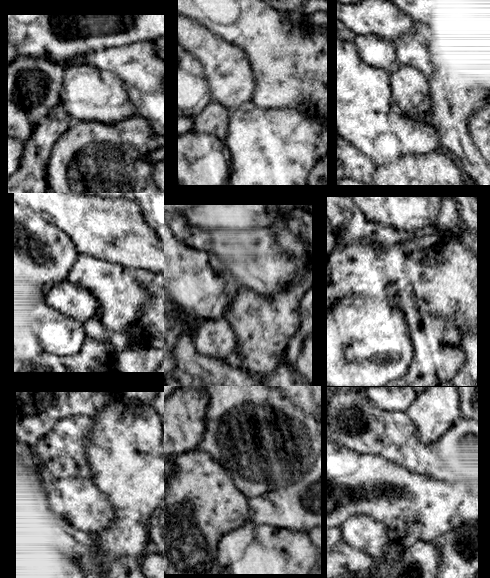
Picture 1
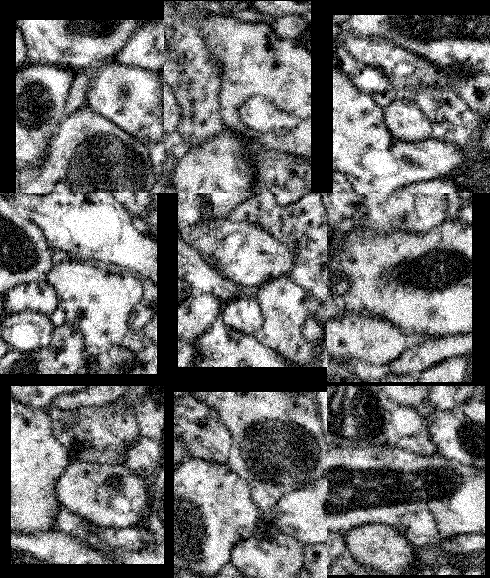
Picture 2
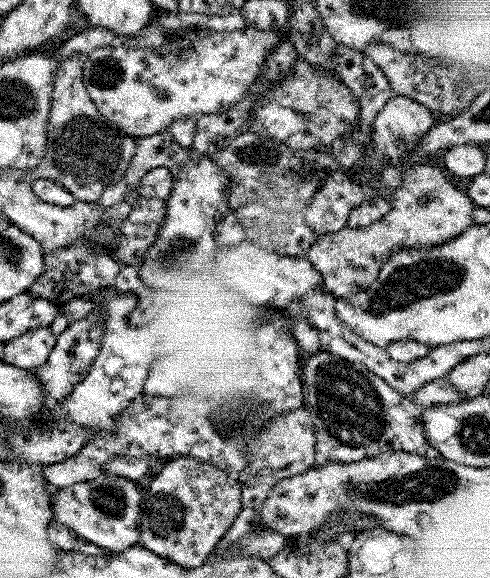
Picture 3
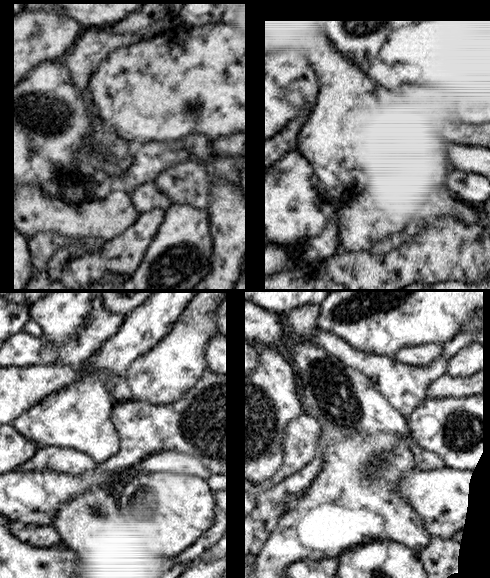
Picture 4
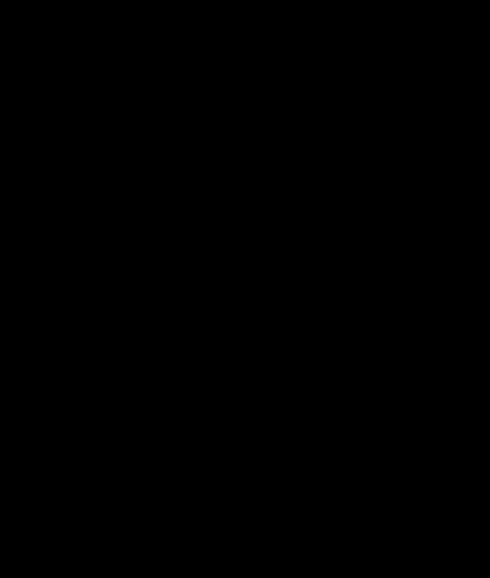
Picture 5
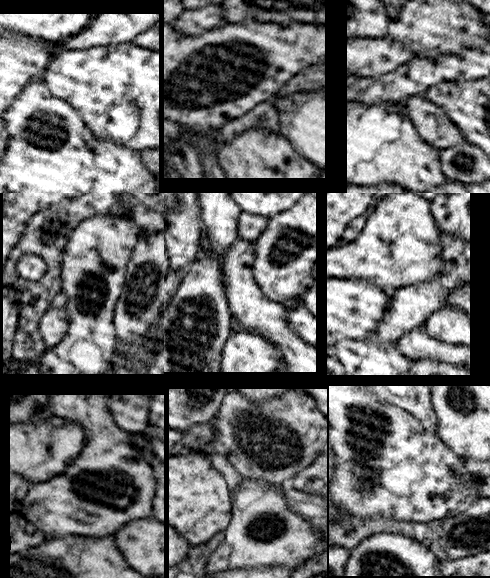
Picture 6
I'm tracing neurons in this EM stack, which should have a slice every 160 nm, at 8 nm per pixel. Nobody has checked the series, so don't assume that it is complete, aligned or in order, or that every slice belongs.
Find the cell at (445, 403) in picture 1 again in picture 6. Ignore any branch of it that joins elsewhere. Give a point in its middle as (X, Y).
(448, 324)

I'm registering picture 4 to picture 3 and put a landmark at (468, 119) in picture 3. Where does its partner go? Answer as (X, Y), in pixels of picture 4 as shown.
(487, 140)

